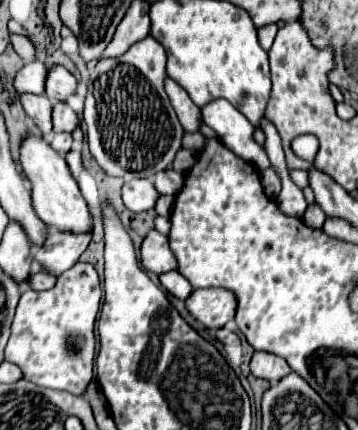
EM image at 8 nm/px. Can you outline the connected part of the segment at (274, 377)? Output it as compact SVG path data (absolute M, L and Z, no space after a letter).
M256 351L254 353L252 363L250 363L250 369L252 369L252 375L254 377L266 379L272 385L278 383L284 375L288 375L292 371L290 365L282 357L270 355L270 353L264 353L264 351Z

